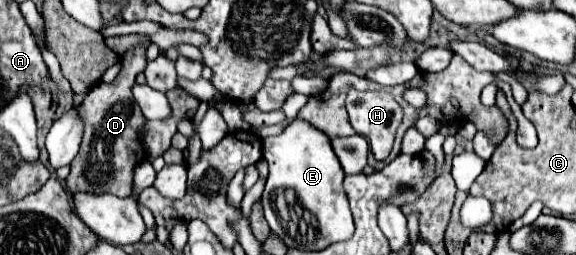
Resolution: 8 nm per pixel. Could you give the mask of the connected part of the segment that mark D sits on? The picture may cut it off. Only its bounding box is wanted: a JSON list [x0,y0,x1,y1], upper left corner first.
[67,46,147,196]

